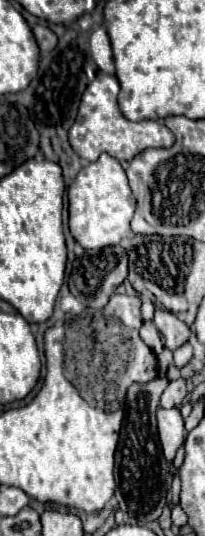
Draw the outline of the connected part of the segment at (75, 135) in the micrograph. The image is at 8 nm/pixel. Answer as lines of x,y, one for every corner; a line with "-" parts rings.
101,73
95,77
93,83
87,85
87,89
81,97
77,119
75,119
73,127
69,129
69,143
79,157
83,157
87,161
95,161
101,153
111,153
119,161
129,161
143,149
171,147
175,143
175,135
161,121
135,123
135,121
125,119
117,107
117,93
119,93
119,81
115,75

